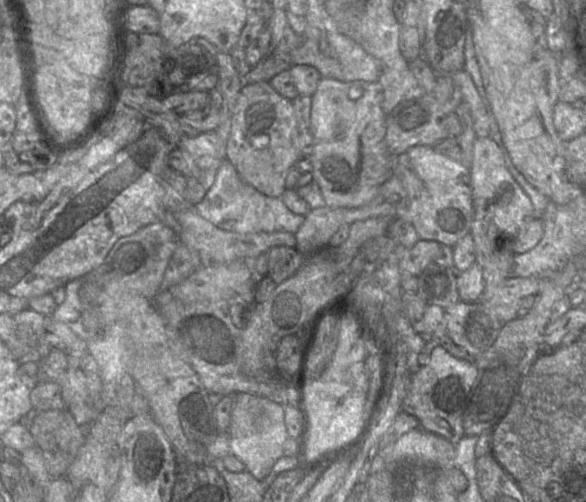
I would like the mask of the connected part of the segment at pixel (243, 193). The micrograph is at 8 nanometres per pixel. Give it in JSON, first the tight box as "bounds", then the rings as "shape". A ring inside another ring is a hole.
{"bounds":[191,161,305,233],"shape":[[[228,161],[218,175],[206,197],[191,209],[199,212],[211,222],[225,230],[245,233],[292,231],[297,233],[305,222],[305,217],[293,211],[283,197],[270,197],[250,184],[245,177]],[[238,186],[237,196],[229,196],[229,187]]]}

